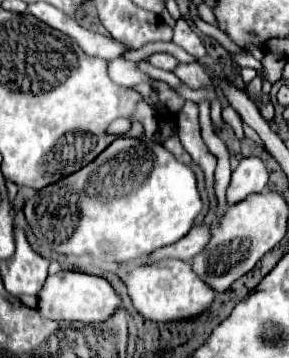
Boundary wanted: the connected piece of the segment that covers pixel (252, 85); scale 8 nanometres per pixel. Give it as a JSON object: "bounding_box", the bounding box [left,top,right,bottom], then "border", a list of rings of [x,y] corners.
{"bounding_box":[247,76,269,104],"border":[[[255,76],[255,78],[247,84],[247,92],[249,92],[249,96],[253,96],[253,98],[257,100],[257,104],[263,104],[263,102],[269,100],[269,98],[261,92],[261,76]]]}

